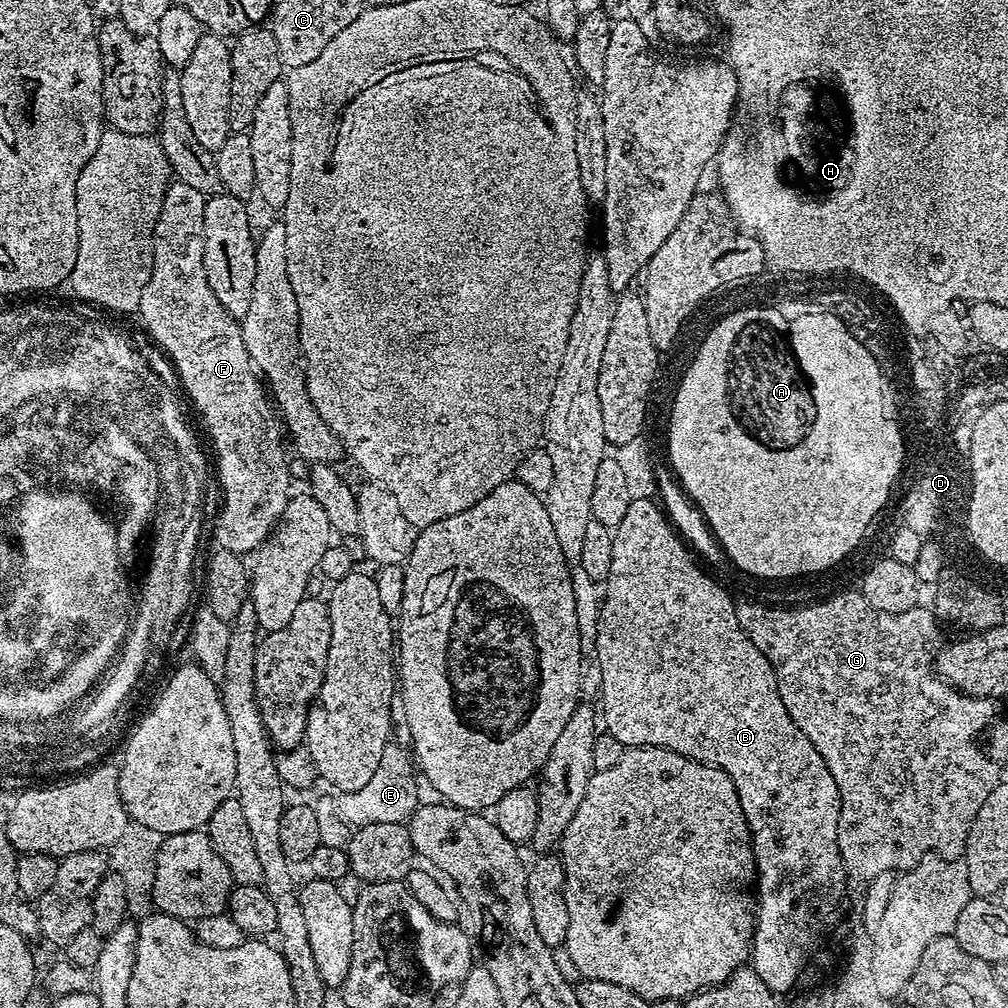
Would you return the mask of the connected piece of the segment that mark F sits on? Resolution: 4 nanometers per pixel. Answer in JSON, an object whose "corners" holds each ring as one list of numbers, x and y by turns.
{"corners":[[179,182,169,183,158,222,154,226,150,282,146,282,146,290,142,290,138,316,144,319,149,334,168,351,168,356,216,447,216,468,220,471,220,484,224,487,224,509,216,520,216,540,220,543,217,545,226,552,252,554,280,523,280,515,286,510,293,491,292,480,288,477,288,460,284,457,284,444,280,441,282,428,277,413,266,395,261,377,248,357,237,317,222,310,222,302,214,298,214,290,210,290,210,282,206,282,205,199,205,196,190,186]]}

